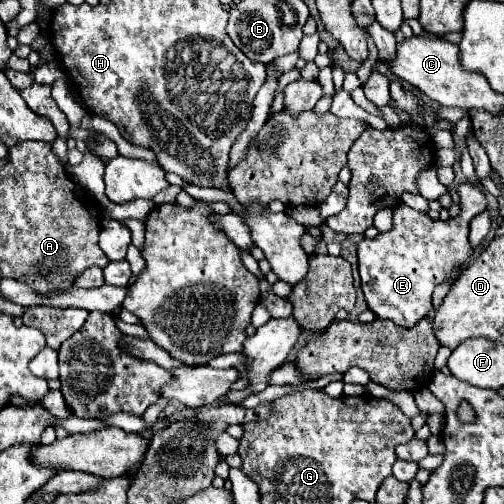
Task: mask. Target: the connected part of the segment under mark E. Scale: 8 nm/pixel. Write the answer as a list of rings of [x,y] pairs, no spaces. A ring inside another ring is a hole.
[[[465,182],[459,186],[459,198],[461,198],[461,214],[457,218],[449,218],[447,222],[443,220],[429,220],[423,212],[417,212],[405,204],[397,204],[393,210],[393,230],[385,234],[377,234],[377,238],[367,240],[363,238],[357,246],[357,256],[359,256],[359,274],[361,274],[361,288],[367,300],[367,306],[371,312],[377,314],[377,318],[391,320],[403,328],[415,326],[421,318],[425,318],[433,304],[431,304],[431,294],[437,284],[441,284],[451,268],[459,262],[465,262],[471,254],[473,248],[467,240],[469,234],[469,224],[471,220],[487,208],[487,198],[485,192],[471,182]]]

